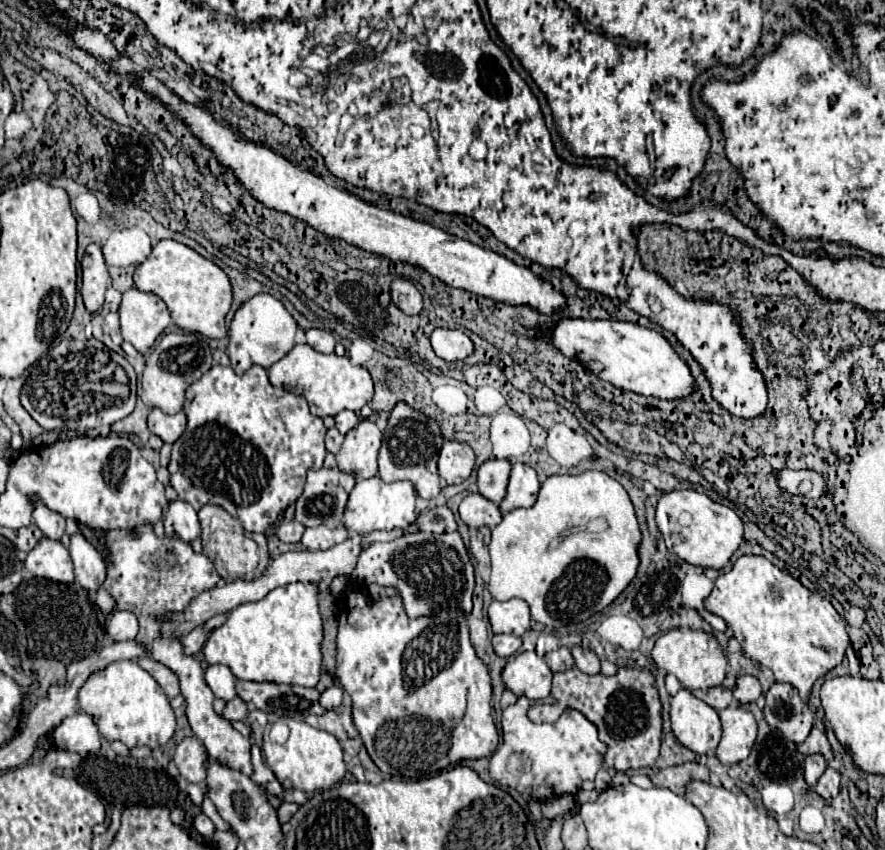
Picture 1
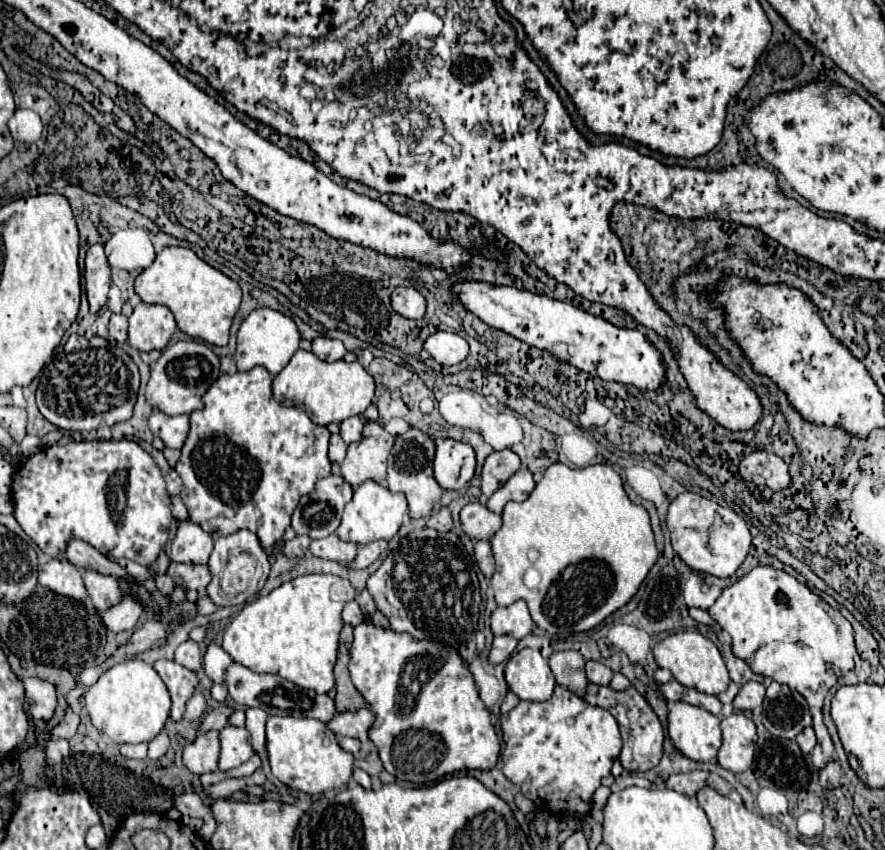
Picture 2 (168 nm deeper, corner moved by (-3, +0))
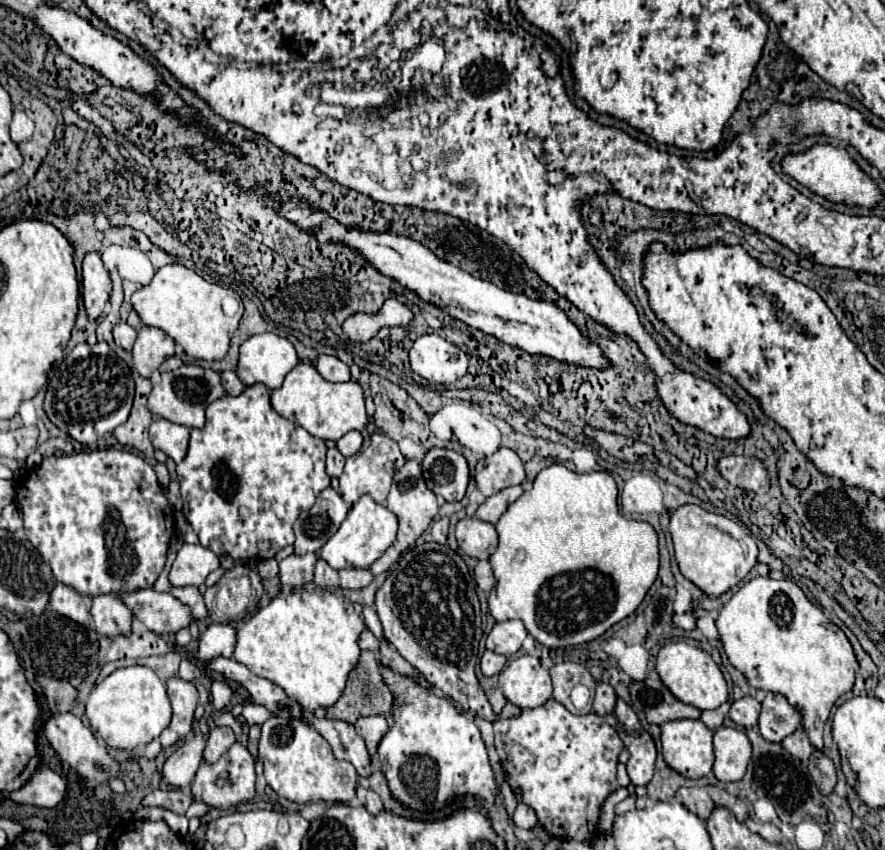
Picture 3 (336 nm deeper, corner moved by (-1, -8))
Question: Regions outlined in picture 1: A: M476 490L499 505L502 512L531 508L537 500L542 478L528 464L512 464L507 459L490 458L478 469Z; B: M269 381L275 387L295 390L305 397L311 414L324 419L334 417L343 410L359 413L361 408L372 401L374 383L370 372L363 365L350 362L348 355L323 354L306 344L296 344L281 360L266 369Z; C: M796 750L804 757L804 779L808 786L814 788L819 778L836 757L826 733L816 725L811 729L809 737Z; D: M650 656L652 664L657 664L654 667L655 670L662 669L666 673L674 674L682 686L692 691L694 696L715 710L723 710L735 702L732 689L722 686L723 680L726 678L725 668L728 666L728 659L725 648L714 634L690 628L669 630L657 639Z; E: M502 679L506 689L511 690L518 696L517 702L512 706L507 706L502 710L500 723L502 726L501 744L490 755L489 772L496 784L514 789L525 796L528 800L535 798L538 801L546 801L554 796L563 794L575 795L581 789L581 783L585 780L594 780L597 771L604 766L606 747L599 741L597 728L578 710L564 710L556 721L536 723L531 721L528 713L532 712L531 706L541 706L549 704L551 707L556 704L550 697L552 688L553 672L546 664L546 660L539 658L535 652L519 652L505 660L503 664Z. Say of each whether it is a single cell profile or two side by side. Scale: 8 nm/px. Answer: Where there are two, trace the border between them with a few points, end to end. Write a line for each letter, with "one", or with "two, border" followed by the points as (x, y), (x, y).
A: two, border (512, 466), (509, 470), (506, 491), (499, 505)
B: one
C: two, border (804, 757), (818, 752), (827, 763)
D: two, border (721, 685), (695, 688), (692, 691)
E: two, border (518, 697), (529, 697), (535, 700), (549, 697)

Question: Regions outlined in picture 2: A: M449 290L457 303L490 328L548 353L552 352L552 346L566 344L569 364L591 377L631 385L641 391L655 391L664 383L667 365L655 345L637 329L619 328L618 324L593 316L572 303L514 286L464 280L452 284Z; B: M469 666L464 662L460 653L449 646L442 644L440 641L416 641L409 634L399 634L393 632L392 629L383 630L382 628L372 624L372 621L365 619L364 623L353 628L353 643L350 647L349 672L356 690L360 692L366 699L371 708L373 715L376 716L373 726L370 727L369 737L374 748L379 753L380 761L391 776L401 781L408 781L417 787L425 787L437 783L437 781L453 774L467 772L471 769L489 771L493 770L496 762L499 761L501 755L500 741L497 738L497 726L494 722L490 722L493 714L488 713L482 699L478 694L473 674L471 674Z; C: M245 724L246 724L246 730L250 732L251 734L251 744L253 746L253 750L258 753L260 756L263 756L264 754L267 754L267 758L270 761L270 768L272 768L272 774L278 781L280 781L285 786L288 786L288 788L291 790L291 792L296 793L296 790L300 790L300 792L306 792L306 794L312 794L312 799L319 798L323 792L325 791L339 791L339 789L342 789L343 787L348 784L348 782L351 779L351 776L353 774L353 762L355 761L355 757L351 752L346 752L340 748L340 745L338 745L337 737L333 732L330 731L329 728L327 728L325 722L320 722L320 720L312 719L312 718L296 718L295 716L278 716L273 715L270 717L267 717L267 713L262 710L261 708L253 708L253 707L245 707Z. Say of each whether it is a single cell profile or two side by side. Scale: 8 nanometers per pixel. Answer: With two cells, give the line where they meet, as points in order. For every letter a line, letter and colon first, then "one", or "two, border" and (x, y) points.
A: one
B: one
C: two, border (267, 717), (264, 725), (264, 753)

